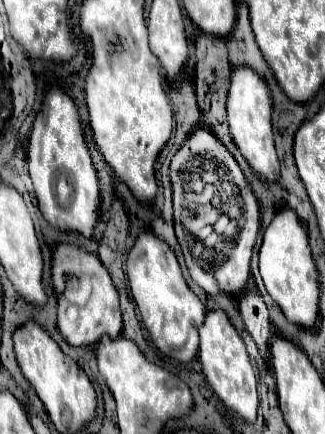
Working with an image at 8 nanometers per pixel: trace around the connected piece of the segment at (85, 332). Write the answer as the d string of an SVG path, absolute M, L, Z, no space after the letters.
M60 242L52 254L52 284L58 300L58 330L72 346L96 344L104 334L122 334L118 292L100 258L76 244Z

